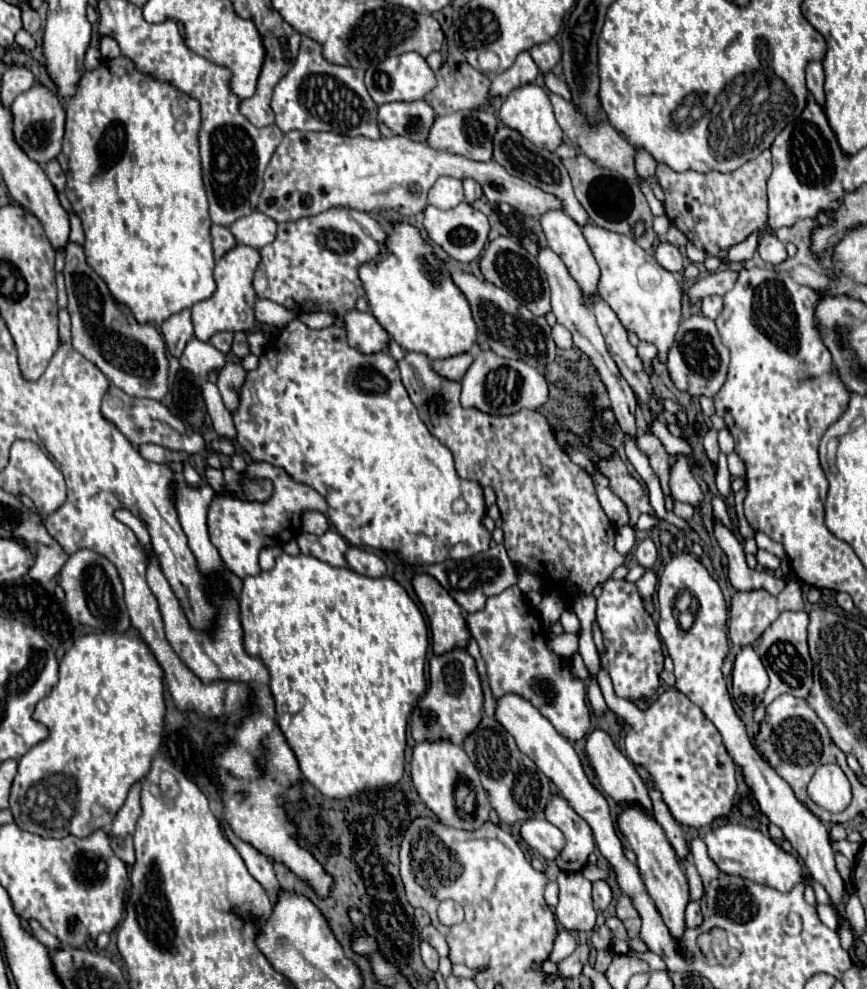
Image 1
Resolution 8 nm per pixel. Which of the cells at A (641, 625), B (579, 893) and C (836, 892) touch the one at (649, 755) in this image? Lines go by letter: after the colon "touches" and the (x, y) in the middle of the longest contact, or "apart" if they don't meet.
A: touches (612, 686)
B: apart
C: touches (710, 721)

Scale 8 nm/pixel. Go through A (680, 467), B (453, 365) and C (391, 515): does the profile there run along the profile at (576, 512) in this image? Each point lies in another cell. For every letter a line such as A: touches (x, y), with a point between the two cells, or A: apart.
A: apart
B: touches (441, 375)
C: touches (430, 430)

